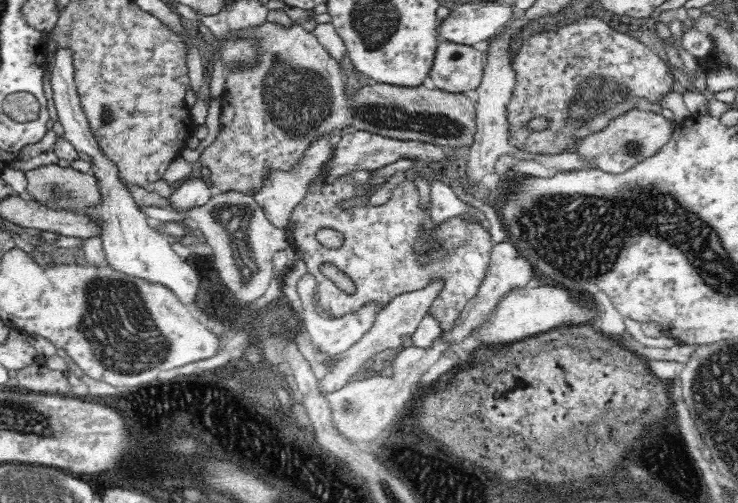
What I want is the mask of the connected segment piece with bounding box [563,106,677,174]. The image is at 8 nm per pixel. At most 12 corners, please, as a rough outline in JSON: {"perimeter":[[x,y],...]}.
{"perimeter":[[634,106],[563,152],[624,174],[656,156],[677,122]]}

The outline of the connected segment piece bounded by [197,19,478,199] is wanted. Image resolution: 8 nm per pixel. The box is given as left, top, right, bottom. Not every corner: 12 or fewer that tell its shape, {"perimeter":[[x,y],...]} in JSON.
{"perimeter":[[312,26],[226,29],[220,130],[198,154],[256,198],[351,126],[474,148],[477,99],[376,83],[349,100]]}

